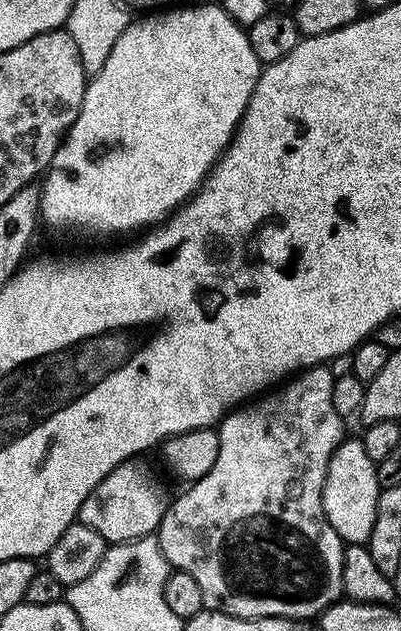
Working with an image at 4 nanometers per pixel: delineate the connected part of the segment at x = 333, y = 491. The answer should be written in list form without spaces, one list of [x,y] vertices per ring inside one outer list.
[[[344,438],[343,444],[333,453],[329,461],[329,469],[325,477],[323,490],[323,504],[329,525],[343,539],[344,544],[366,544],[368,537],[373,533],[373,521],[377,517],[377,497],[380,493],[379,473],[377,464],[371,460],[369,453],[365,453],[365,445],[358,438]]]

